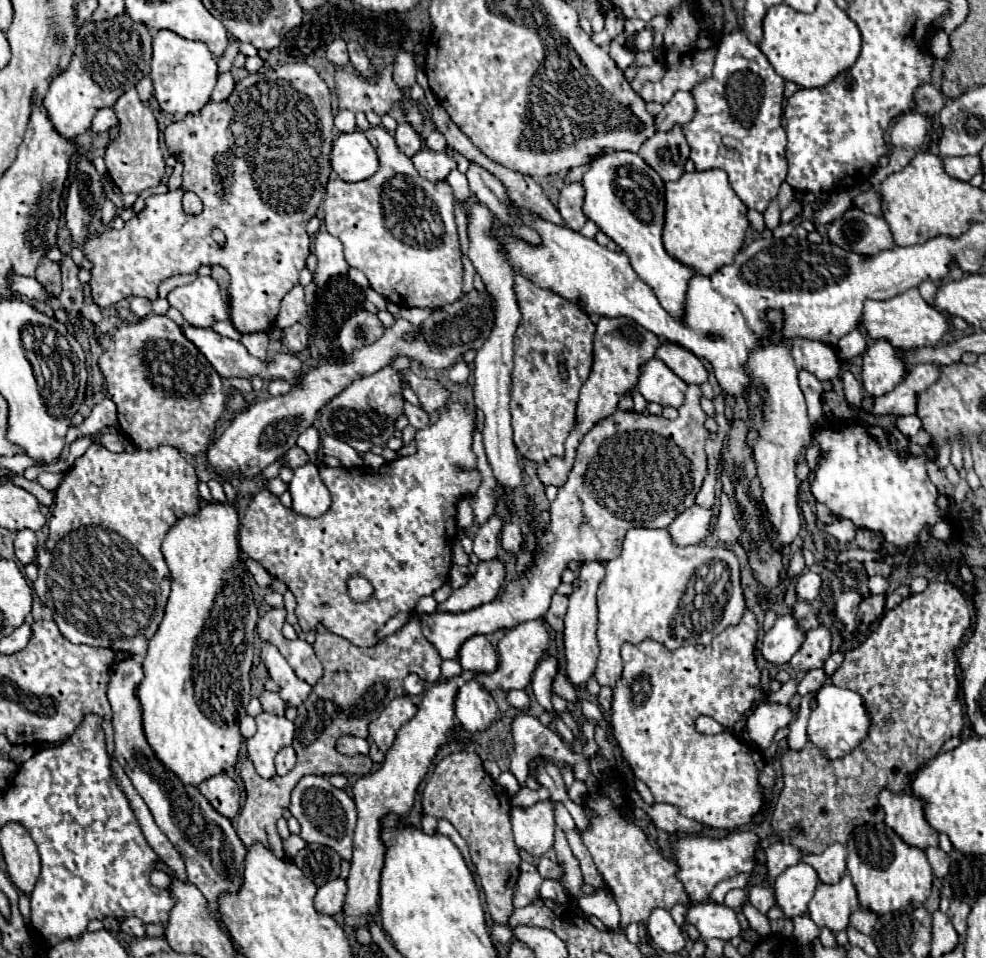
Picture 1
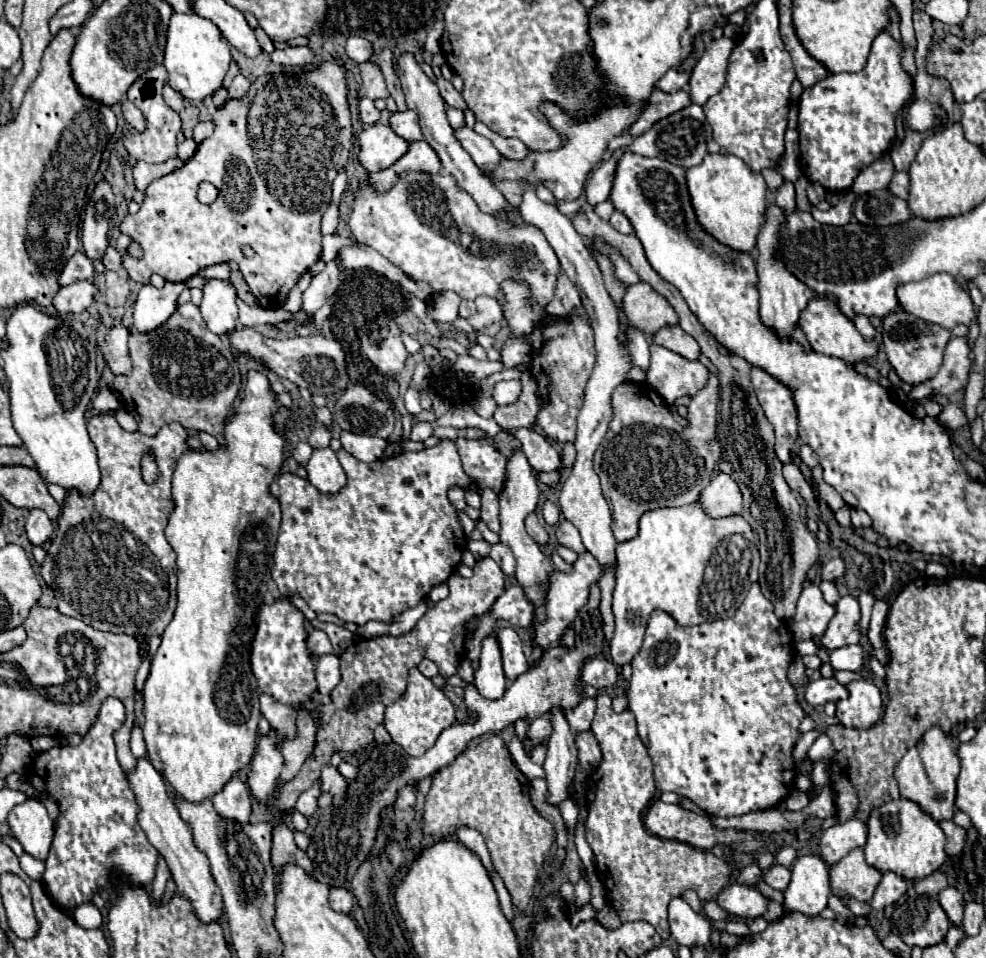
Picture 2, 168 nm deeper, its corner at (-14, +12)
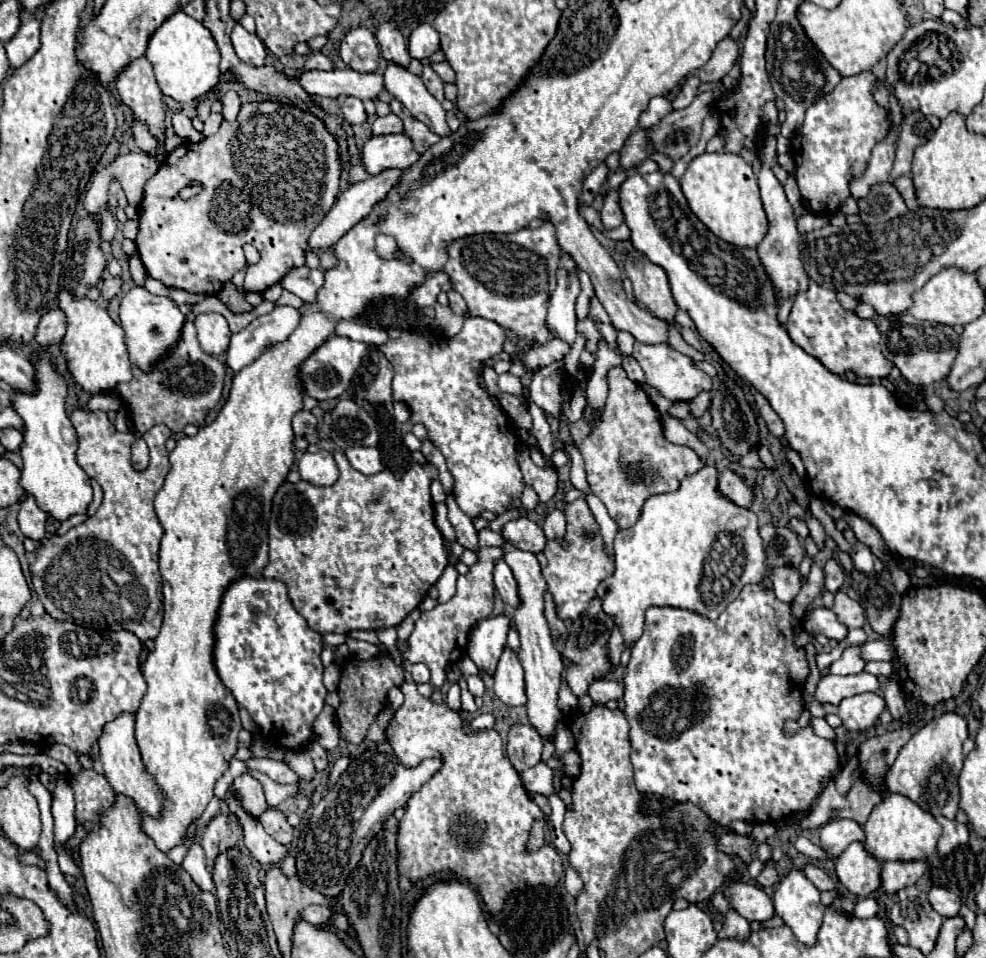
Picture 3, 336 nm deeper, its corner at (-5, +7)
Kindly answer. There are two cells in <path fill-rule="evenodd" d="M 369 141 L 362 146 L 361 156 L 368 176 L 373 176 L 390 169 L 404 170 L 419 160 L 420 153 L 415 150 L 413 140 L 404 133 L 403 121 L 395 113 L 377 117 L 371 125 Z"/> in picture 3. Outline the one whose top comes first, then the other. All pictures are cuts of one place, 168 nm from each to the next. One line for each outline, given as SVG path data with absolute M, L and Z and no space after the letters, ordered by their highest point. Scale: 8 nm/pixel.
M389 113L383 117L377 117L371 125L372 136L403 133L403 121L395 113Z
M403 133L371 136L361 150L364 169L373 176L390 169L404 170L419 160L413 140Z

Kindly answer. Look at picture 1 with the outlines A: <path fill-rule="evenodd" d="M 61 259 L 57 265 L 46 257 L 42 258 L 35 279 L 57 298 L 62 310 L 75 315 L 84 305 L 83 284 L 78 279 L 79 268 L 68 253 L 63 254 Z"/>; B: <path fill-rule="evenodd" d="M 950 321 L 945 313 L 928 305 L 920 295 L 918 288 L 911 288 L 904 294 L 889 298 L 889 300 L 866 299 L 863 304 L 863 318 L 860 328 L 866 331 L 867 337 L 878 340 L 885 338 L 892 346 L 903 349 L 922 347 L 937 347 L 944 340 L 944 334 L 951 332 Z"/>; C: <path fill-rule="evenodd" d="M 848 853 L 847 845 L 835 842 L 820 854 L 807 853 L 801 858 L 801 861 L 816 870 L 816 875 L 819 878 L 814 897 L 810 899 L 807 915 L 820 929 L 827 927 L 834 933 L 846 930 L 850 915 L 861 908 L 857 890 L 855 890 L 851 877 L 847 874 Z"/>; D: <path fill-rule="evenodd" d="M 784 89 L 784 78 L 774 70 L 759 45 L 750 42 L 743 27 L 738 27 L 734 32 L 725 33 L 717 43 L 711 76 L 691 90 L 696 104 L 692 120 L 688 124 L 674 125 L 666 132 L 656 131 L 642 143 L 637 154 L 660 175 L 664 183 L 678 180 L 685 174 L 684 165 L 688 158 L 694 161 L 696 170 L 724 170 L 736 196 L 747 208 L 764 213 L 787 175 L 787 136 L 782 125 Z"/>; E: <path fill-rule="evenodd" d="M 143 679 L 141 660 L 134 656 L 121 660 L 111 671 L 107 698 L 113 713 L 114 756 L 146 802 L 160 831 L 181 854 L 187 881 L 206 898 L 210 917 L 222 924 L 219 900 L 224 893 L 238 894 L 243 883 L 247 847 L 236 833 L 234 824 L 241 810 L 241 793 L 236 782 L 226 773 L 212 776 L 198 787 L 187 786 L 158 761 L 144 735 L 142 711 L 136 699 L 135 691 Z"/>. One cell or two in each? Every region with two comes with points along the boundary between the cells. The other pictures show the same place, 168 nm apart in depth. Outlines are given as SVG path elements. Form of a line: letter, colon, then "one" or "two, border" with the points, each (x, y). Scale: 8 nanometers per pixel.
A: two, border (59, 265), (61, 289), (57, 297)
B: one
C: two, border (846, 873), (833, 883), (819, 881)
D: two, border (683, 125), (681, 130), (688, 146), (689, 157)
E: two, border (198, 787), (201, 795), (216, 810), (233, 822)

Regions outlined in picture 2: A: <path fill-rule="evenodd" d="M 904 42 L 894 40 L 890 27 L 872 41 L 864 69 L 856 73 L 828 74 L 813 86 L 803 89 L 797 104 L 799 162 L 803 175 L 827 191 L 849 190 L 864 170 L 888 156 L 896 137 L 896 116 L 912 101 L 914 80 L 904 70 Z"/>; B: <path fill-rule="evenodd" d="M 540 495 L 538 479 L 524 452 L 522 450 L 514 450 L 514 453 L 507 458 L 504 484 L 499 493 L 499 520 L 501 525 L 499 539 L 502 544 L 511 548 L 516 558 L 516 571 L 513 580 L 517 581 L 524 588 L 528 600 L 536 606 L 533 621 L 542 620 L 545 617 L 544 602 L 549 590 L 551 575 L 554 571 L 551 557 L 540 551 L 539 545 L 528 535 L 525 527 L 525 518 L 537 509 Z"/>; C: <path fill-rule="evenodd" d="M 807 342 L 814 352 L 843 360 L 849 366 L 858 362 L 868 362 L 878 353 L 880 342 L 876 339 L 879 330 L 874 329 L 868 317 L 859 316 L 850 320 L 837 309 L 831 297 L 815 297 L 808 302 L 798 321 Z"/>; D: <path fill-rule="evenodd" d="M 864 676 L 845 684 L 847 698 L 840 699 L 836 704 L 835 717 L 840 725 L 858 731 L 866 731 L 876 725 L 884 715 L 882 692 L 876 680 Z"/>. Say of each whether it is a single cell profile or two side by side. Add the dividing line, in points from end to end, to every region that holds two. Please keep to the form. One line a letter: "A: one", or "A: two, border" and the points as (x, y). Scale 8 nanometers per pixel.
A: one
B: one
C: two, border (853, 320), (855, 328), (866, 340), (875, 338)
D: one

